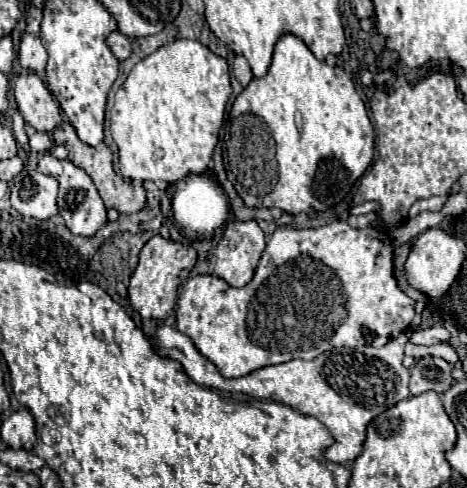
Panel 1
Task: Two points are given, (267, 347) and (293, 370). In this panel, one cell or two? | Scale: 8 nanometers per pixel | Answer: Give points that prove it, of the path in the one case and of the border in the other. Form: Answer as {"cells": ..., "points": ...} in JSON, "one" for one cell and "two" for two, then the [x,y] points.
{"cells":"two","points":[[241,377],[261,369],[261,367],[278,365],[293,359],[315,359],[321,353],[328,351]]}

